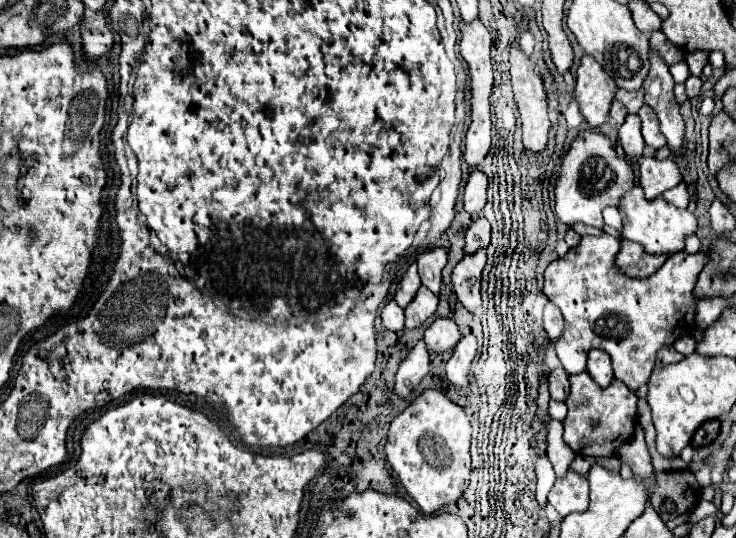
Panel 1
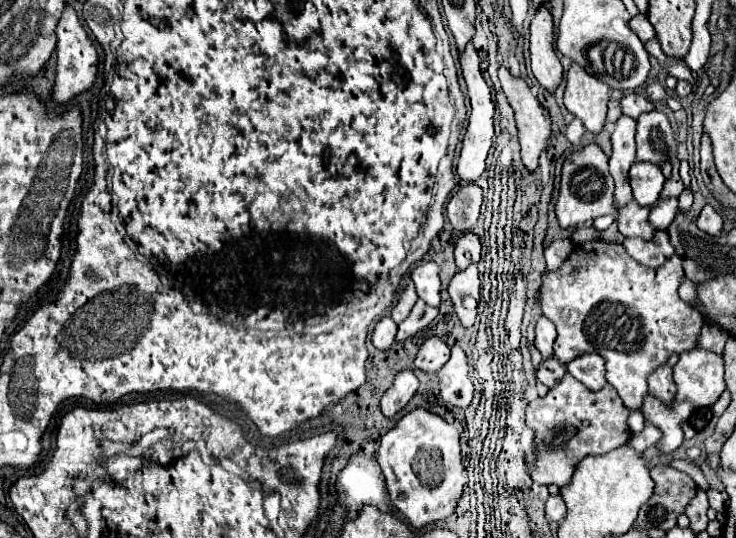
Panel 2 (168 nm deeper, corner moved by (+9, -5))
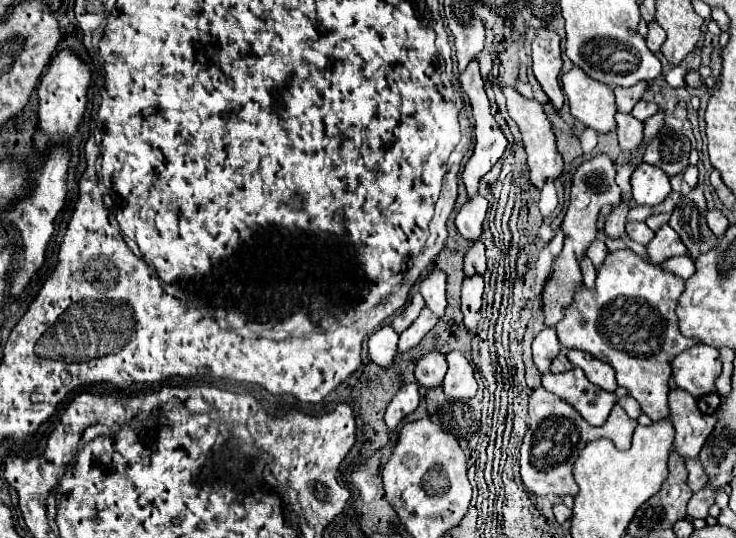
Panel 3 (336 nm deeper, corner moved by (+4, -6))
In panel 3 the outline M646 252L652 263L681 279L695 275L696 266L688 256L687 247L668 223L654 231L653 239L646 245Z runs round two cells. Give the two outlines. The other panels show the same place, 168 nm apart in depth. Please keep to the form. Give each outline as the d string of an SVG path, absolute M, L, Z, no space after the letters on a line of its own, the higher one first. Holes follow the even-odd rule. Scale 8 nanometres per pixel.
M668 223L654 231L653 239L646 245L646 252L656 265L665 263L667 258L688 255L687 247L683 245L679 234Z
M677 255L667 258L665 263L659 264L659 268L678 276L681 279L689 279L695 275L696 266L694 261L688 255Z

